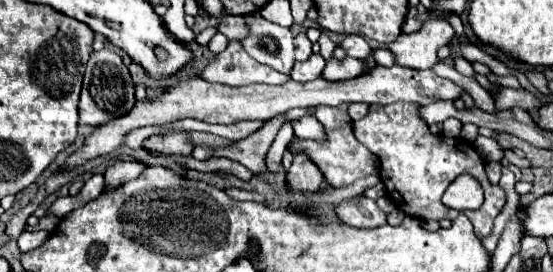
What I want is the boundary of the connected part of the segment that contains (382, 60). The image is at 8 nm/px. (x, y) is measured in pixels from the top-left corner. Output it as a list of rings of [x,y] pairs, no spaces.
[[[385,47],[374,50],[374,59],[378,65],[384,67],[395,65],[395,61],[393,61],[393,57],[391,57],[391,51],[387,51]]]

